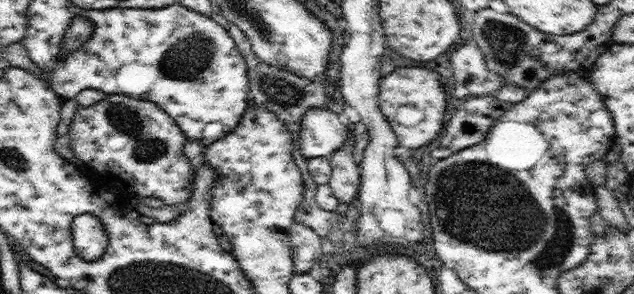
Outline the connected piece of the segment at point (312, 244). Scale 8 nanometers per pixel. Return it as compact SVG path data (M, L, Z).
M302 223L290 229L294 268L298 274L315 273L322 256L322 237Z

